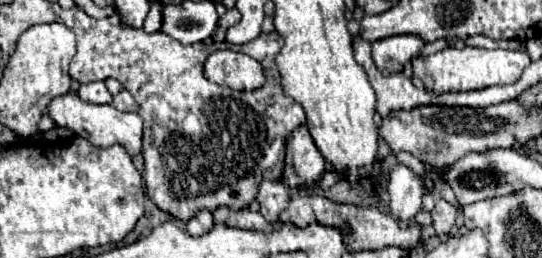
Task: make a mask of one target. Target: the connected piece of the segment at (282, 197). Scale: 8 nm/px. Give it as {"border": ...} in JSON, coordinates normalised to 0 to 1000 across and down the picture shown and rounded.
{"border":[[[487,698],[480,713],[476,736],[476,767],[480,783],[480,829],[498,853],[502,868],[513,860],[513,829],[528,806],[535,752],[531,752],[531,721],[520,698]]]}

